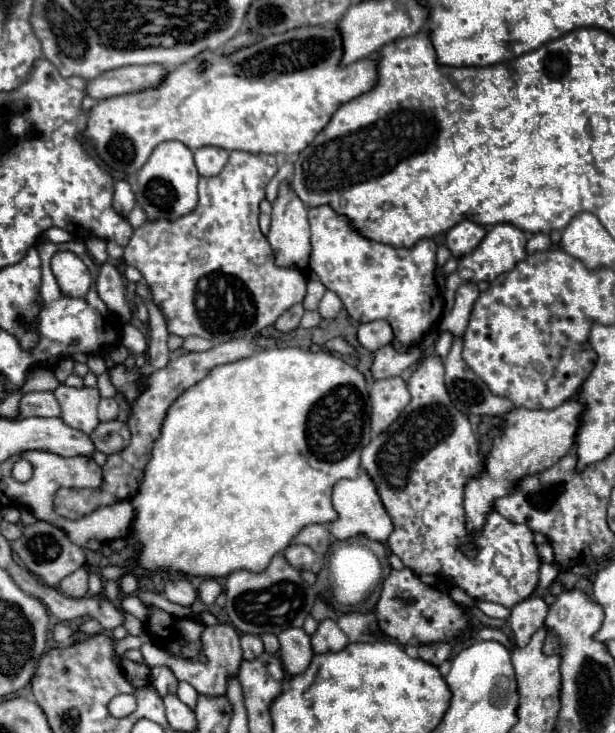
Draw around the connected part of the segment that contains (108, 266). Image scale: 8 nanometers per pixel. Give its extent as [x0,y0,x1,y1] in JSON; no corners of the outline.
[97,262,131,324]

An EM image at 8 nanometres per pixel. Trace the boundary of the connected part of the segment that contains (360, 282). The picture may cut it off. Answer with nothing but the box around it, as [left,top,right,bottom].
[309,206,443,346]

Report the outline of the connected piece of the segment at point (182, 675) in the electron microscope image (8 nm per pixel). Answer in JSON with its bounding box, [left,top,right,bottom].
[141,624,243,696]

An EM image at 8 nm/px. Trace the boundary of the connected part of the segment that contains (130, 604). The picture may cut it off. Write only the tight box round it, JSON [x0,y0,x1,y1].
[121,594,149,622]

